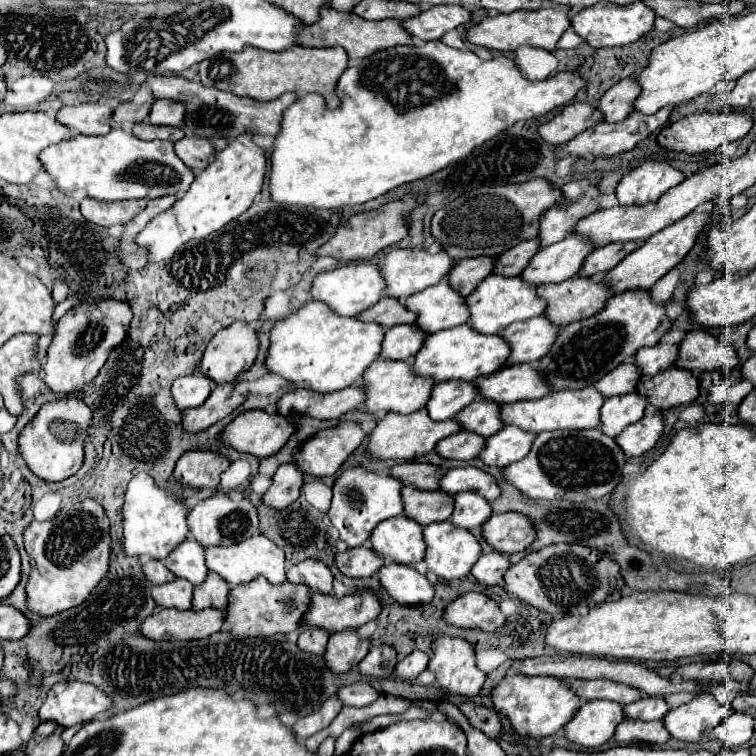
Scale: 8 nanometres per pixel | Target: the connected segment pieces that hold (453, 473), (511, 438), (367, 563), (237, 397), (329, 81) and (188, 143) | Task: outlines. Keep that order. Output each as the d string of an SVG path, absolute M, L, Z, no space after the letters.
M472 466L448 470L440 480L440 490L450 496L458 492L476 492L488 502L492 502L500 494L500 488L494 482L494 478L482 472L480 468L472 468Z
M504 426L494 436L486 438L486 446L478 458L486 466L504 468L504 466L524 458L532 448L534 438L536 438L536 434L524 432L518 426Z
M364 546L350 548L346 552L336 554L336 566L348 578L374 576L382 564L384 564L384 560L374 550L364 548Z
M234 382L218 384L202 406L186 408L180 416L180 428L184 432L200 432L218 420L226 418L244 402L244 396L234 390Z
M294 46L284 52L268 52L260 48L244 48L240 54L230 54L230 62L234 72L224 80L202 80L204 86L216 86L220 90L228 90L236 96L248 96L254 100L274 100L284 92L296 92L298 96L316 92L326 98L330 108L340 106L340 98L336 94L336 82L340 74L348 68L348 54L336 48L304 48Z
M184 136L174 144L174 150L182 158L182 162L194 170L204 170L216 156L216 148L210 138L198 136Z

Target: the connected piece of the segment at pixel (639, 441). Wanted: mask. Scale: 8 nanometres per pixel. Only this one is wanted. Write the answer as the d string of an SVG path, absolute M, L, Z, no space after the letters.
M660 412L646 414L640 422L628 426L620 436L616 436L616 442L622 446L628 458L642 456L658 442L658 438L662 436L662 430L664 430L662 414Z

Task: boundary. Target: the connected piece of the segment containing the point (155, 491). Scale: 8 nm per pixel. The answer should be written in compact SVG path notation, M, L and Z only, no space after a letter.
M144 472L136 474L128 484L124 506L122 506L124 552L136 558L146 556L146 558L164 560L178 544L182 544L188 538L186 514L188 514L188 506L182 500L158 488L148 474Z

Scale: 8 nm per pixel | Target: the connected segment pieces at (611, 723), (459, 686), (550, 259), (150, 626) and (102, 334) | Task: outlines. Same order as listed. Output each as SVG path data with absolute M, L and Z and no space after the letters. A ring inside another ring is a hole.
M590 700L580 706L564 726L566 738L580 748L600 748L608 742L616 726L624 720L622 706L610 700Z
M438 636L434 642L434 658L428 670L436 674L436 682L444 692L474 698L478 696L486 676L478 670L474 650L466 640Z
M568 234L568 238L540 248L532 256L520 278L534 286L564 282L578 272L590 250L592 246L588 240L580 238L578 234Z
M156 610L150 614L142 626L140 632L144 632L146 638L152 638L156 642L188 642L188 640L200 640L208 638L214 632L218 632L224 626L224 610Z
M100 300L96 304L82 304L68 310L56 324L54 340L48 348L46 362L42 364L46 386L54 394L72 394L78 392L84 384L92 382L108 360L112 348L126 338L130 320L132 312L128 304L120 300ZM82 352L87 353L88 358L73 358Z

